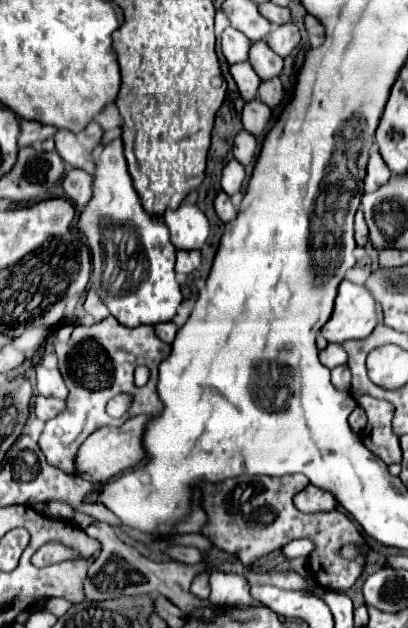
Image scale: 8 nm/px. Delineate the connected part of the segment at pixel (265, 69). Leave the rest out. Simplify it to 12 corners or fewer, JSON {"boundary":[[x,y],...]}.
{"boundary":[[266,40],[250,48],[250,64],[262,80],[282,74],[284,60]]}

